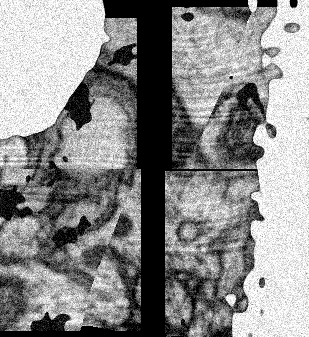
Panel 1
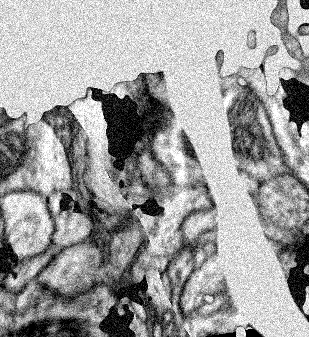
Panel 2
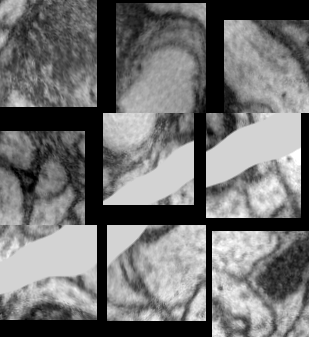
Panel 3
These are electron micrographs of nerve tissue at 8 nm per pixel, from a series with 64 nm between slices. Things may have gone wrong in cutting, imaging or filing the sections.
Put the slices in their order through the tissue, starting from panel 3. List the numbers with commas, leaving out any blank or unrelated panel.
3, 1, 2

